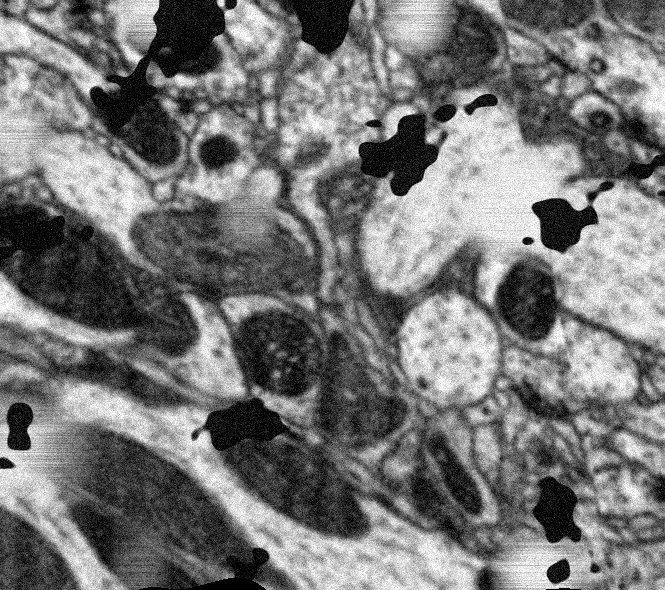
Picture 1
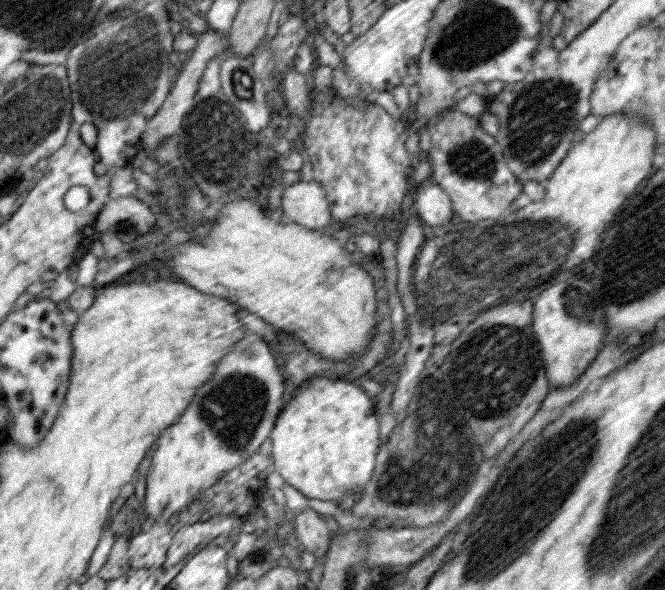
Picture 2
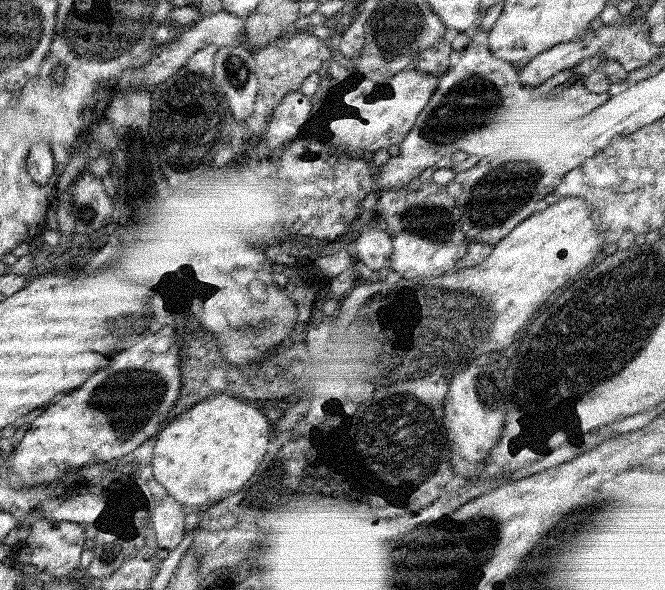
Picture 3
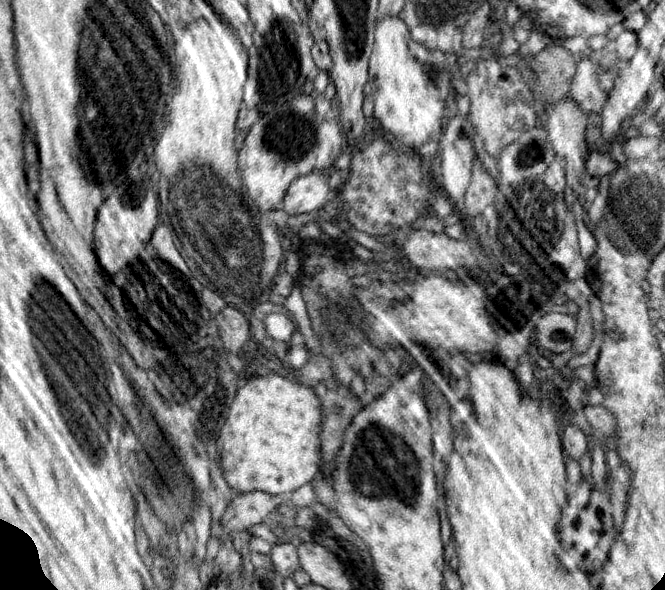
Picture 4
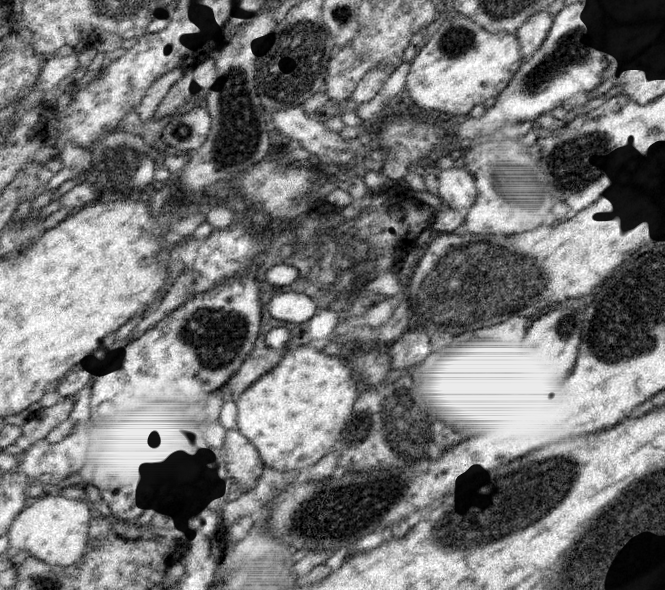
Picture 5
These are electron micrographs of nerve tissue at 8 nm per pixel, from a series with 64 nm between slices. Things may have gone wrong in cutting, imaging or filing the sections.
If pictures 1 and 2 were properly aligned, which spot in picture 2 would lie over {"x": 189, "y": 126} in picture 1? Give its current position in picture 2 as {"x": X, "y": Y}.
{"x": 494, "y": 124}

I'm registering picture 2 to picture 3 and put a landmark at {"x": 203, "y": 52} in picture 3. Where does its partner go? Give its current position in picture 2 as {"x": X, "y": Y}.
{"x": 207, "y": 75}

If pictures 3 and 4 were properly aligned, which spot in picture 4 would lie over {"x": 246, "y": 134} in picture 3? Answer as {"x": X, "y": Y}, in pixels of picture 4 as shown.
{"x": 480, "y": 196}

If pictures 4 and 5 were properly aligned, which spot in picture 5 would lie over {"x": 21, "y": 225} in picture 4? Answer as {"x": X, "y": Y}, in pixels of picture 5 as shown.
{"x": 616, "y": 441}

